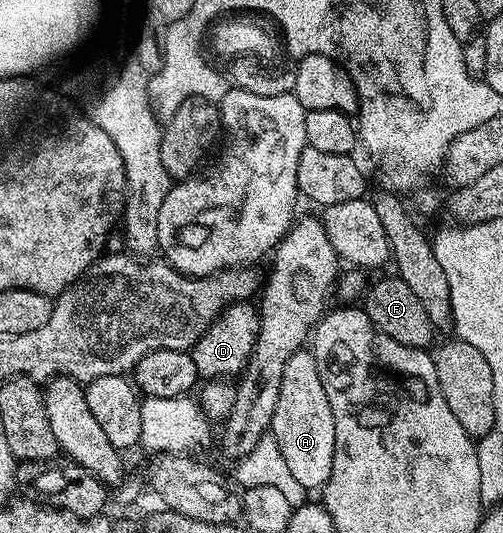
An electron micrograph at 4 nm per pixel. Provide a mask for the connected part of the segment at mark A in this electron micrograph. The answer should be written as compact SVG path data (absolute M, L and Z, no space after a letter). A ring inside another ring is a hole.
M310 349L296 352L286 363L281 390L275 401L270 435L278 443L282 459L294 479L309 491L323 488L333 470L334 415L322 385L317 360Z

